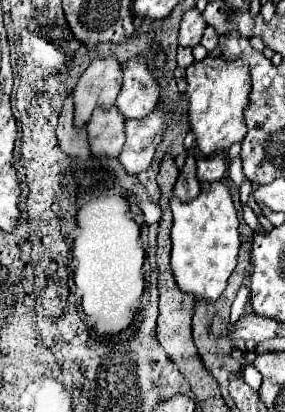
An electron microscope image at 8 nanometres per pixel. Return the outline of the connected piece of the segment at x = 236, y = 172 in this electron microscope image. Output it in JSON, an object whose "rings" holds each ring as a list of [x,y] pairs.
{"rings":[[[240,156],[235,157],[228,165],[228,174],[231,180],[235,183],[241,185],[247,178],[242,170],[242,163]]]}

